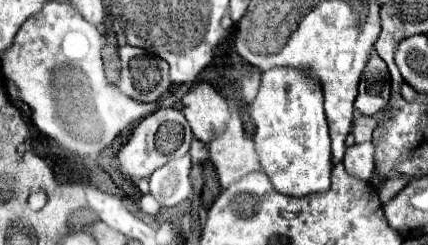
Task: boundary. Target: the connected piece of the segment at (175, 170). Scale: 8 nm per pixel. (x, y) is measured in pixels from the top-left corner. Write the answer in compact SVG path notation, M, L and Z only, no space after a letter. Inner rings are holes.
M183 156L177 160L169 160L163 168L155 170L149 176L151 194L161 206L177 206L179 202L193 196L189 170L191 170L191 158Z

